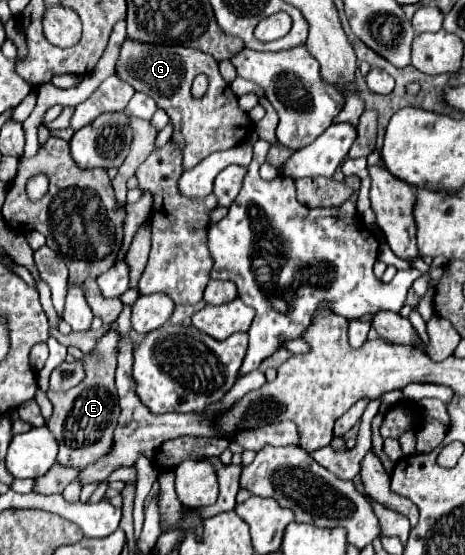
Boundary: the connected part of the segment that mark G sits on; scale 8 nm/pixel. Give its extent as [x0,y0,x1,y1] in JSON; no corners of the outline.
[117,39,255,169]

